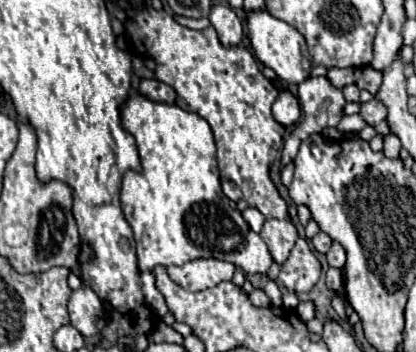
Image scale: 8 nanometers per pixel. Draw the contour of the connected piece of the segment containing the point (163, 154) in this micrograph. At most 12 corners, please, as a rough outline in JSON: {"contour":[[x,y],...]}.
{"contour":[[132,95],[122,179],[138,265],[224,259],[266,243],[220,189],[210,125]]}

